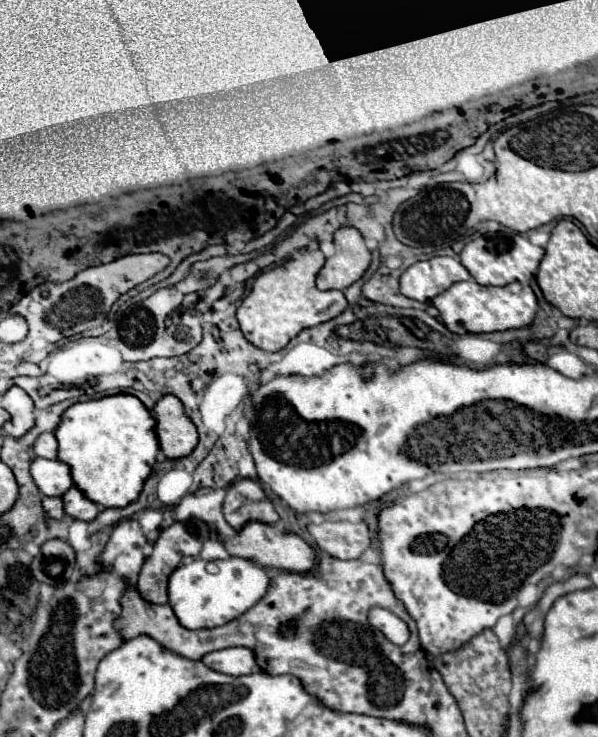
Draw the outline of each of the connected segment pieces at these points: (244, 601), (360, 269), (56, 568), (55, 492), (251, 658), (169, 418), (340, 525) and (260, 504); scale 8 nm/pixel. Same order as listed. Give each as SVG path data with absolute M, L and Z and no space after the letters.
M197 558L187 566L175 568L175 572L169 578L169 606L175 612L179 624L187 630L201 630L201 628L217 628L223 626L235 618L239 618L243 612L247 612L269 586L269 576L265 568L245 560L245 558L227 558L217 560L219 572L209 574L205 572L205 560Z
M339 228L335 232L335 250L335 256L327 258L317 274L319 290L345 290L369 268L371 252L357 228Z
M53 538L41 546L41 552L33 558L31 572L39 582L59 586L67 582L75 568L75 550L69 542Z
M35 458L31 464L31 476L45 496L63 496L71 486L71 468L61 460Z
M243 648L217 650L215 654L205 654L201 662L211 670L217 670L229 676L245 676L245 674L259 672L259 666L255 666L255 654Z
M173 394L163 396L153 408L157 420L157 436L167 458L183 458L197 446L197 428L185 414L181 400Z
M323 522L309 524L307 530L319 550L339 560L359 558L371 546L371 532L365 522Z
M233 482L227 488L223 500L225 520L233 530L241 530L247 522L263 522L277 524L279 514L271 500L265 496L257 482Z

